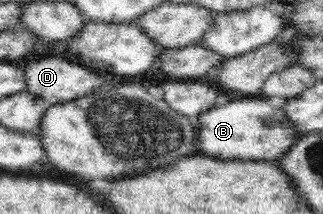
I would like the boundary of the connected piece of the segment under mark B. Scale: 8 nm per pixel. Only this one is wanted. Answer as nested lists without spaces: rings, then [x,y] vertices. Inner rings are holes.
[[[260,94],[243,100],[230,100],[190,116],[198,153],[208,153],[219,160],[254,160],[274,162],[296,143],[301,133],[295,131],[280,108],[271,107]]]

